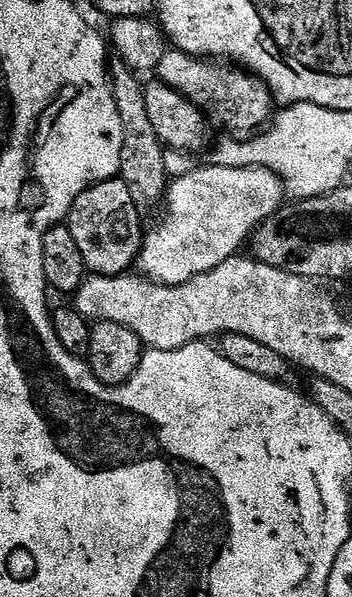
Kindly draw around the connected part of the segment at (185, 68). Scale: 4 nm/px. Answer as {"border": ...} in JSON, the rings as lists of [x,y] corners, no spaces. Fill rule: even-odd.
{"border":[[[172,47],[164,54],[158,77],[174,91],[190,98],[194,104],[207,107],[210,113],[210,108],[212,108],[211,116],[213,118],[216,116],[228,128],[225,130],[229,134],[252,135],[263,130],[273,120],[272,92],[268,90],[267,85],[261,83],[255,76],[249,75],[243,68],[233,67],[228,63],[213,63],[208,59],[191,57],[189,53]]]}

